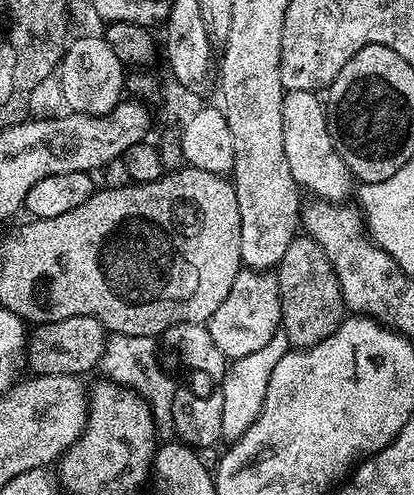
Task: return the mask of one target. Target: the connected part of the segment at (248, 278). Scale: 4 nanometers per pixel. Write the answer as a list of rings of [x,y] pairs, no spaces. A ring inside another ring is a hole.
[[[241,269],[238,277],[234,277],[234,285],[230,285],[230,293],[226,293],[226,301],[214,309],[214,313],[208,318],[207,329],[214,345],[222,349],[225,359],[241,359],[246,353],[255,353],[274,337],[276,331],[281,330],[280,322],[280,294],[278,293],[278,281],[272,271],[250,271]]]

